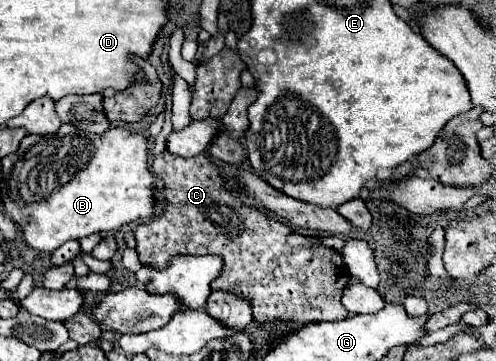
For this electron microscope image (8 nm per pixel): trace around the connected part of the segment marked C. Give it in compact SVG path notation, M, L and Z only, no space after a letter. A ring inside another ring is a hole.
M165 149L153 159L153 171L165 185L165 211L135 229L135 249L143 265L165 267L179 253L221 255L223 271L211 287L249 297L253 317L259 323L275 319L313 323L341 321L347 317L341 295L349 283L349 275L337 251L321 245L291 247L287 243L291 227L255 205L241 201L227 187L225 175L207 155L183 159Z

